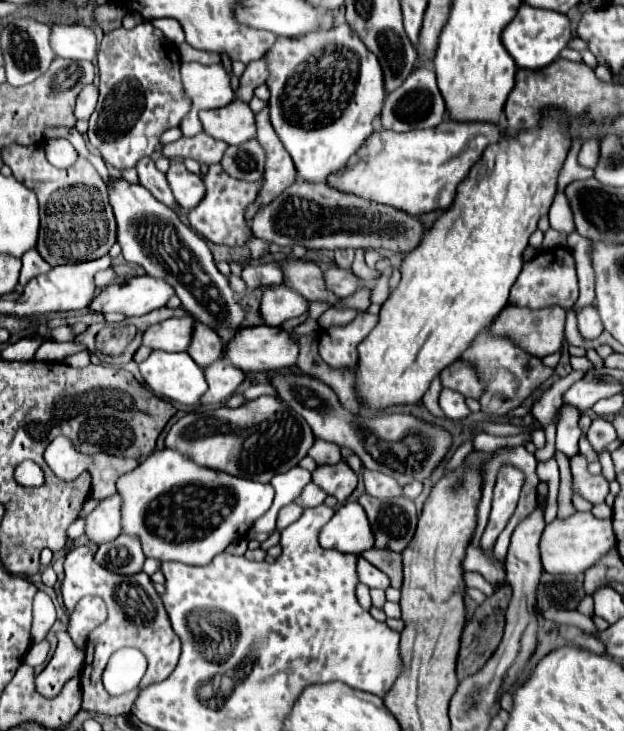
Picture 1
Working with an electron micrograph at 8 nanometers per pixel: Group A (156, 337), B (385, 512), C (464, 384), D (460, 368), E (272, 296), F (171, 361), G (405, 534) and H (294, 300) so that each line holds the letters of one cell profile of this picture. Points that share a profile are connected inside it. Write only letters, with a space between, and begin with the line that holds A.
A
B G
C D
E H
F

